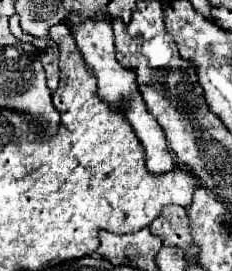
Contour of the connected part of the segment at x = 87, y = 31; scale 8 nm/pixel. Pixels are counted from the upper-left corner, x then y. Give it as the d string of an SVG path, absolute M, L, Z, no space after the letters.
M95 16L91 20L79 20L79 18L73 18L69 22L69 28L71 28L71 34L79 46L79 50L83 52L83 58L85 62L93 68L95 72L95 78L97 78L97 94L105 100L105 102L111 102L113 106L123 106L123 114L125 118L129 120L129 124L133 126L137 138L141 140L145 152L147 152L147 168L151 172L167 172L175 166L173 162L173 156L171 156L171 150L167 146L167 140L165 140L165 134L159 126L159 122L147 112L145 108L145 102L137 90L137 82L135 82L135 74L127 68L123 68L117 58L115 58L115 46L113 46L113 30L111 30L111 20L107 16Z

